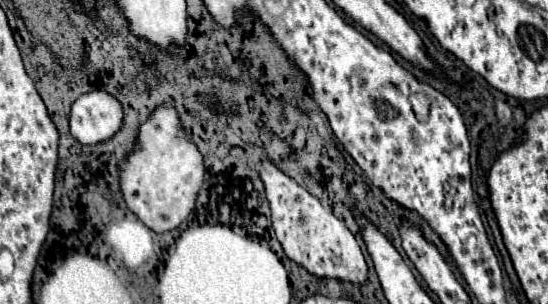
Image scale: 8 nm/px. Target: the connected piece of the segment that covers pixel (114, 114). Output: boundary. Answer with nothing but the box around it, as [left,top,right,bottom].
[70,91,122,145]

